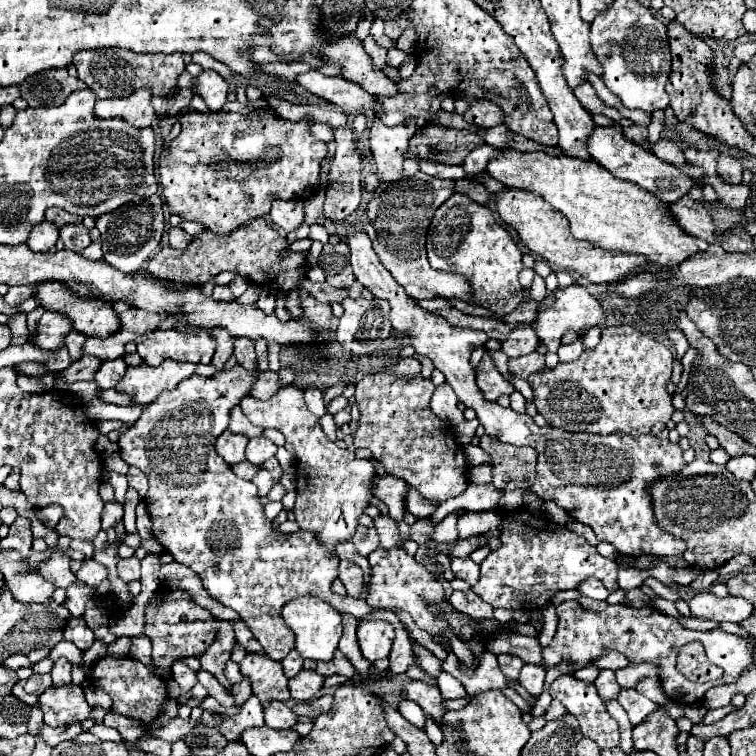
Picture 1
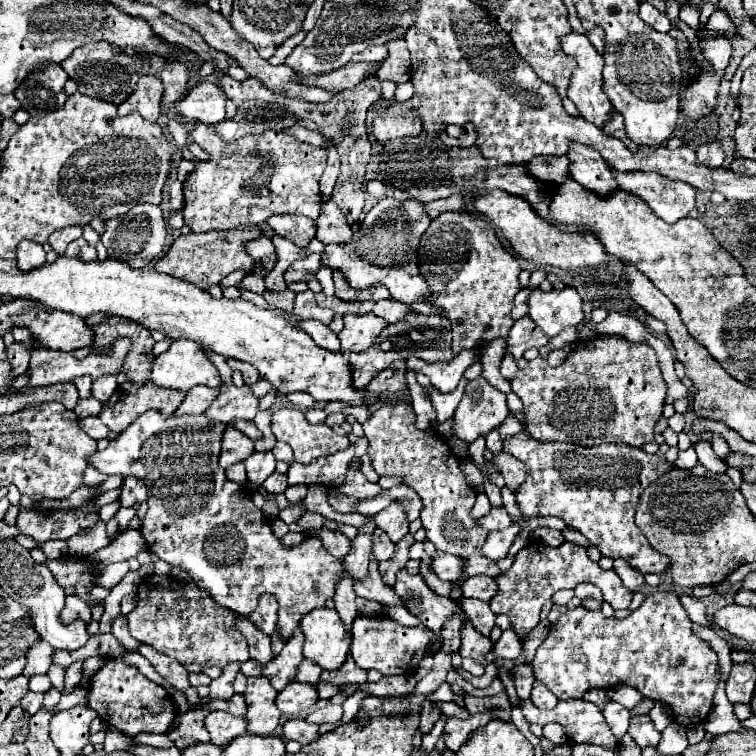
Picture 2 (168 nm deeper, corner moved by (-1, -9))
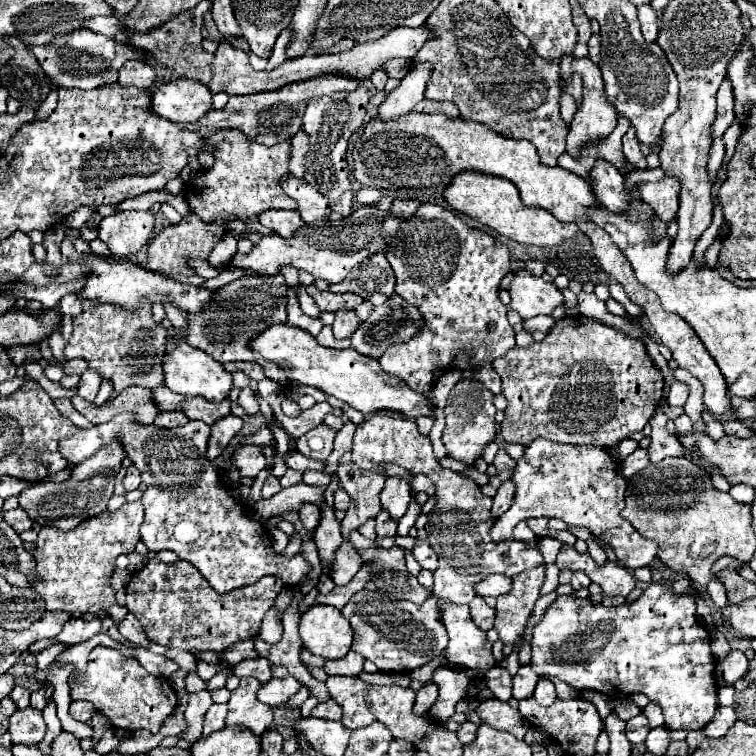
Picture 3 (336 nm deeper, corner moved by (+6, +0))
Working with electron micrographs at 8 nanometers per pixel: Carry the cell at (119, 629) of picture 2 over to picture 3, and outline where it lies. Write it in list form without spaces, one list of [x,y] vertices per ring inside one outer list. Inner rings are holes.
[[[127,502],[119,510],[103,510],[99,516],[83,520],[77,528],[73,530],[59,530],[55,526],[41,526],[39,538],[35,544],[35,550],[31,552],[37,570],[35,570],[35,580],[33,586],[35,590],[45,598],[47,610],[61,610],[61,612],[71,612],[71,614],[85,614],[93,612],[97,614],[99,610],[105,610],[117,624],[123,620],[127,614],[127,608],[119,606],[115,601],[115,590],[111,588],[111,574],[115,572],[115,558],[119,554],[131,554],[135,550],[135,544],[139,542],[139,526],[143,522],[143,504],[141,502]]]

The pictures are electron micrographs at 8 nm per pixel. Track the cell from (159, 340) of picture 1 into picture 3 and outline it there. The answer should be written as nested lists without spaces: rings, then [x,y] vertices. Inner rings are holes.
[[[175,338],[167,340],[167,360],[163,364],[163,370],[165,386],[179,394],[195,394],[207,398],[209,402],[221,402],[233,390],[233,376],[223,368],[223,364],[213,360],[209,354],[191,348],[189,344],[175,342]]]

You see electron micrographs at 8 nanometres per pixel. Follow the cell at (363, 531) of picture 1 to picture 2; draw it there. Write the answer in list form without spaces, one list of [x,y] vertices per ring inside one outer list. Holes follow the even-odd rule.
[[[376,529],[372,535],[372,557],[378,563],[382,563],[382,561],[388,561],[392,555],[394,555],[394,543],[386,537],[386,533]]]

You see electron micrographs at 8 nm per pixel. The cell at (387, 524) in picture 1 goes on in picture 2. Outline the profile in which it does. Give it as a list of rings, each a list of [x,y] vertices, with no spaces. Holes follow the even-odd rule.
[[[398,503],[376,513],[374,521],[376,521],[376,527],[382,529],[390,537],[392,543],[398,543],[408,533],[408,519],[404,515],[402,505],[398,505]]]

